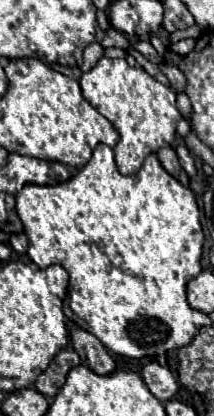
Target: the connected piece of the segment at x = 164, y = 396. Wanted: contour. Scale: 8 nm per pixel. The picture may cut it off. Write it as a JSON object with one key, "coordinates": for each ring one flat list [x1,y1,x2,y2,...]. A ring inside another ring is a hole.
{"coordinates":[[157,362,147,364,147,366,143,368,141,376,143,376,145,384,149,386,149,390,151,390,151,394,153,394,155,398,159,398,159,400,169,400,169,398,175,396,175,392,177,392,177,380,173,378,173,374,171,374,167,368,159,366]]}

